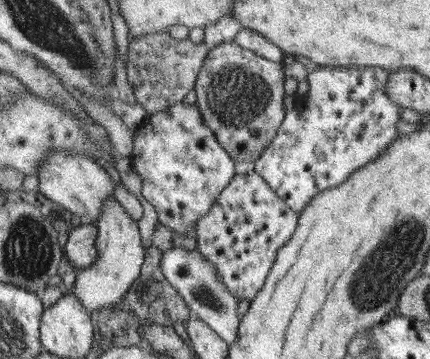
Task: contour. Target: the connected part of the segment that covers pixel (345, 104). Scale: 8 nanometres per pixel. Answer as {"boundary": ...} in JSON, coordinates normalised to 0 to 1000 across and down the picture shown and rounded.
{"boundary":[[[747,184],[719,206],[712,281],[667,312],[649,373],[612,432],[593,448],[591,474],[623,504],[640,535],[695,596],[744,535],[788,521],[860,446],[874,443],[921,387],[919,357],[930,331],[928,292],[900,267],[898,198],[874,184],[772,189]]]}

